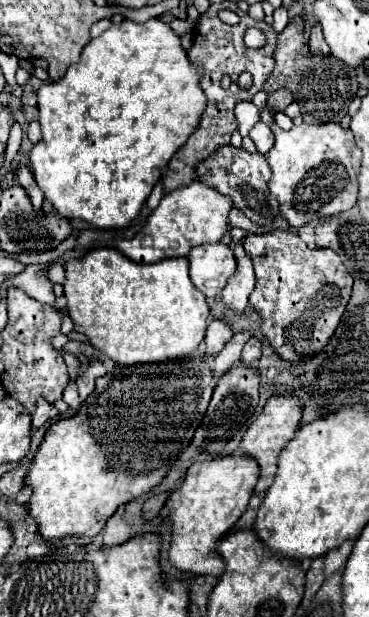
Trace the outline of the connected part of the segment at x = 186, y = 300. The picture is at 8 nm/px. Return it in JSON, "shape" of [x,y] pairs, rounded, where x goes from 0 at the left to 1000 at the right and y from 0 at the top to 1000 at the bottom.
{"shape":[[[304,405],[304,425],[293,425],[276,412],[233,412],[222,418],[184,421],[173,434],[179,434],[173,480],[184,486],[201,535],[228,541],[255,564],[282,571],[314,590],[358,593],[493,580],[520,574],[553,551],[569,499],[558,493],[553,476],[531,470],[509,447],[504,415],[444,418],[417,428],[374,428],[341,418],[331,408]]]}

